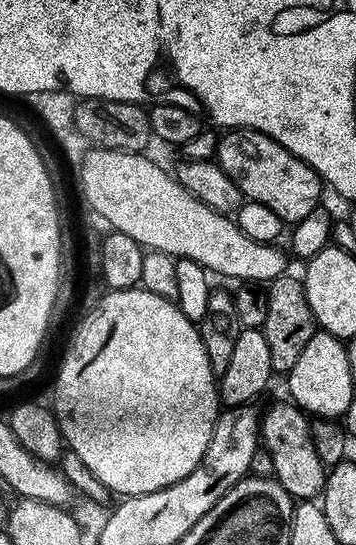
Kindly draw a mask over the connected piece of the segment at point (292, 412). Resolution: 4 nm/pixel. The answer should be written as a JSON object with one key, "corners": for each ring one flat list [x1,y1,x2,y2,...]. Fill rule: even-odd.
{"corners":[[288,400,278,403,261,421,260,437,273,460,271,473,290,497,294,500,316,500,323,495,328,470,318,456,318,448,314,448,312,422,305,411]]}

